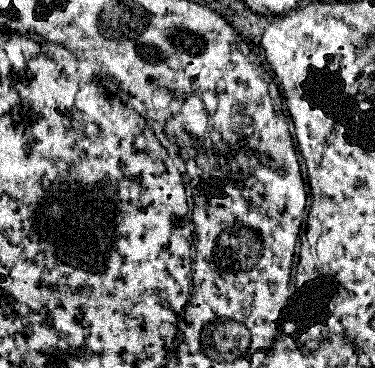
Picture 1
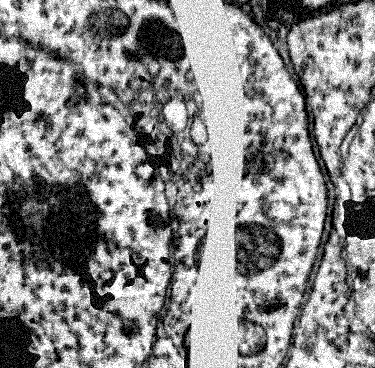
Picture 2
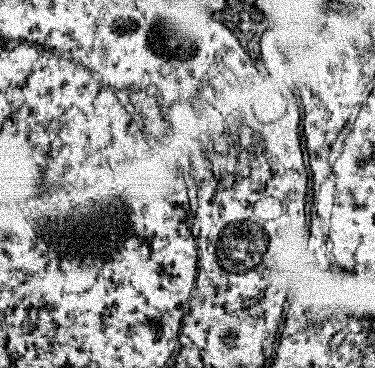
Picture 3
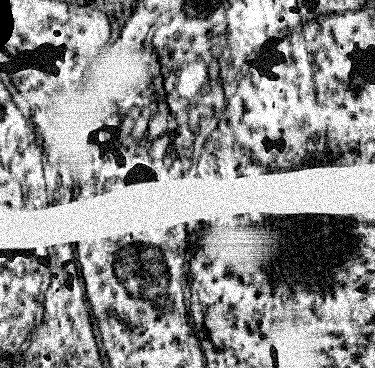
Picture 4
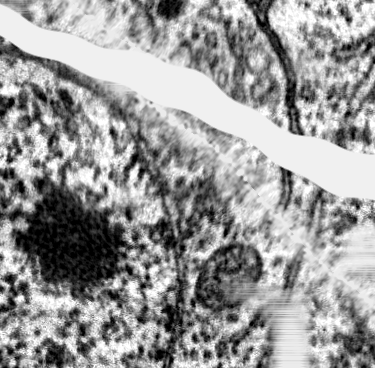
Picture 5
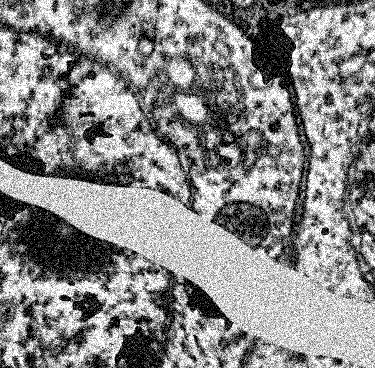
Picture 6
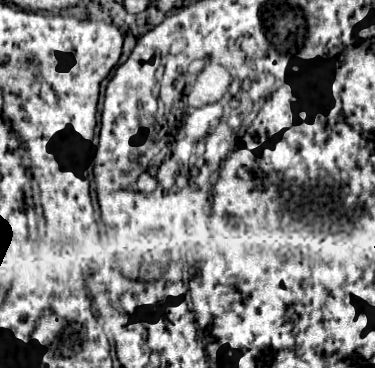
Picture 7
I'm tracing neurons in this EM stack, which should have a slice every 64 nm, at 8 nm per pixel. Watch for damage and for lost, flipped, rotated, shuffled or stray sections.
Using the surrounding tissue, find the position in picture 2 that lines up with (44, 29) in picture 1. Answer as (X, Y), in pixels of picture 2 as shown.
(27, 31)

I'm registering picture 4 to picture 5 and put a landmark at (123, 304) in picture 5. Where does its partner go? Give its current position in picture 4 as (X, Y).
(249, 300)

